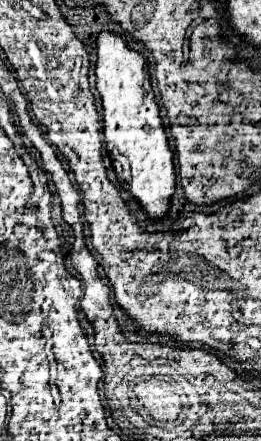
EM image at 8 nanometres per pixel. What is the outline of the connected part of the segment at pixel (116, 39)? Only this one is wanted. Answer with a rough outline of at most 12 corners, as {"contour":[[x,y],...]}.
{"contour":[[98,36],[96,90],[120,186],[150,220],[176,172],[148,64]]}

